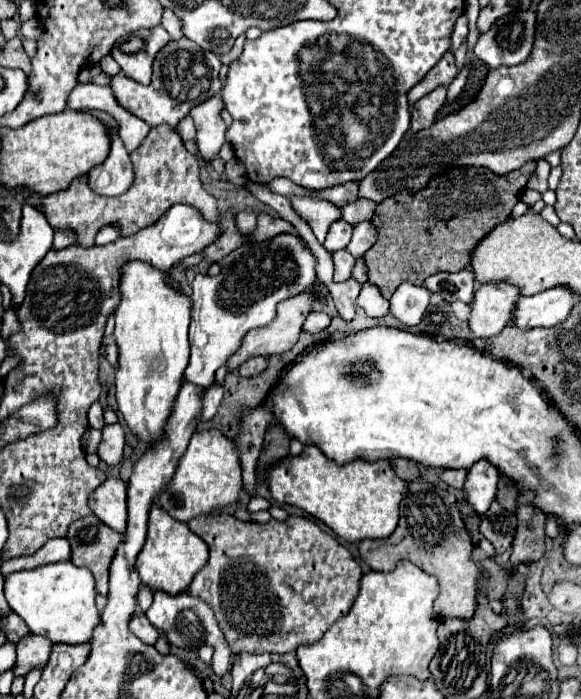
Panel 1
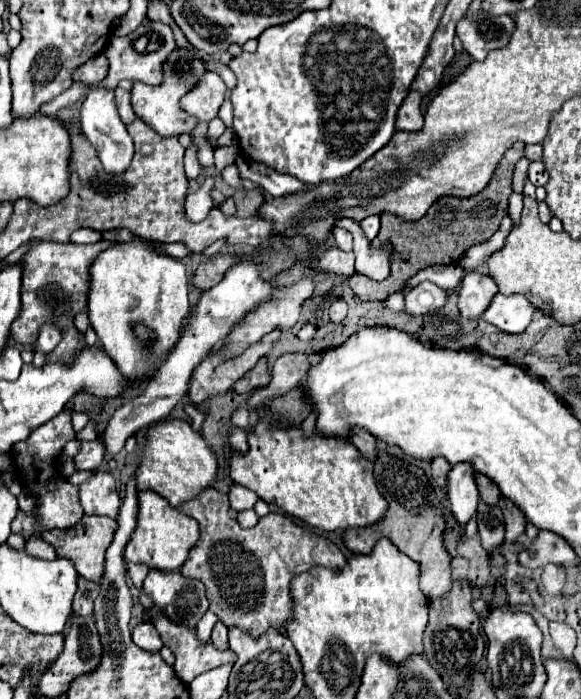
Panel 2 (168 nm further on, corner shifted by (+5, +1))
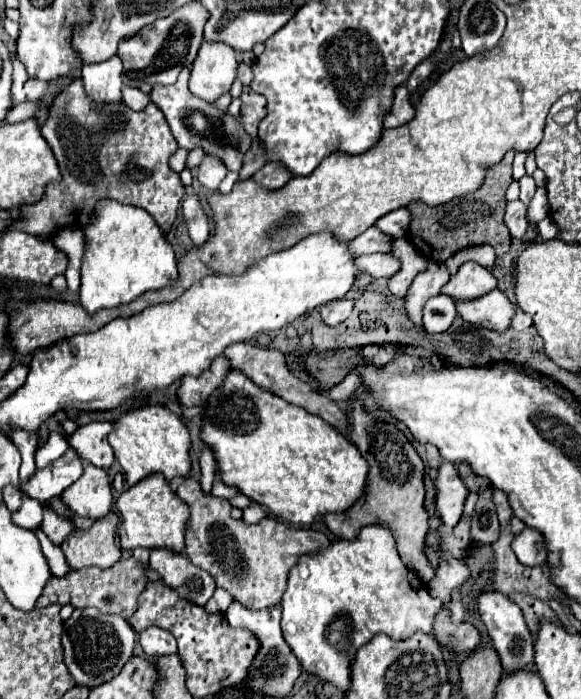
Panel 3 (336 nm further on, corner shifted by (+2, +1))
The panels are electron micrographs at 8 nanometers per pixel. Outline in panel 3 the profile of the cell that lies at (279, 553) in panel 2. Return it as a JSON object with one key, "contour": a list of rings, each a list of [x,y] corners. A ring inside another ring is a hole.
{"contour":[[[186,478],[178,486],[176,494],[190,506],[190,520],[186,526],[186,556],[194,566],[206,570],[216,580],[218,588],[228,590],[234,602],[248,606],[248,610],[266,610],[278,606],[286,590],[288,572],[298,558],[330,546],[324,532],[284,528],[284,524],[270,516],[262,518],[258,524],[234,520],[230,516],[230,500],[204,494],[200,482],[194,478]]]}

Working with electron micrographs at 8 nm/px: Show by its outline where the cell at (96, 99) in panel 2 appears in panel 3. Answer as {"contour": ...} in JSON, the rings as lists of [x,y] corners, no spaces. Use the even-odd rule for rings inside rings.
{"contour":[[[118,56],[100,64],[84,64],[82,80],[86,96],[96,104],[122,102],[120,74],[122,74],[122,62]]]}

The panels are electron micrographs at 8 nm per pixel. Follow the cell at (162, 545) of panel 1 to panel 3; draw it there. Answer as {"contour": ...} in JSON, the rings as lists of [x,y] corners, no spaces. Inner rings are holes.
{"contour":[[[152,474],[150,478],[144,478],[130,490],[126,490],[118,502],[116,508],[122,516],[122,522],[118,526],[120,532],[120,546],[124,550],[134,550],[134,548],[164,548],[174,554],[184,550],[184,538],[186,538],[186,522],[188,522],[188,504],[182,502],[174,490],[168,486],[166,478],[160,474]]]}

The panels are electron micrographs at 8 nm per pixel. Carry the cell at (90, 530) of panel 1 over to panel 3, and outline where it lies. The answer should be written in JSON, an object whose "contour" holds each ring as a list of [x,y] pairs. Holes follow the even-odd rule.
{"contour":[[[116,512],[106,514],[104,518],[96,520],[92,528],[78,530],[78,534],[70,534],[62,542],[62,552],[70,568],[80,570],[88,566],[110,568],[114,562],[120,560],[120,544],[116,542],[120,518]]]}

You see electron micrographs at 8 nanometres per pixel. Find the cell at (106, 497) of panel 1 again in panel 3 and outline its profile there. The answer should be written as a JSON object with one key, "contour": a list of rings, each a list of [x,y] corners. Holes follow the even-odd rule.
{"contour":[[[86,464],[84,474],[60,496],[78,516],[98,520],[112,512],[112,484],[106,470]]]}

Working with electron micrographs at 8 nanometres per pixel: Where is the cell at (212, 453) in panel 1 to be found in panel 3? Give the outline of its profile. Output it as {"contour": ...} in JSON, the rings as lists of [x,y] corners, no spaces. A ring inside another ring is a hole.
{"contour":[[[144,406],[140,410],[124,414],[116,420],[116,430],[110,432],[108,438],[130,486],[152,474],[164,474],[164,478],[172,482],[176,478],[186,478],[192,470],[192,442],[188,428],[180,416],[164,406]]]}

